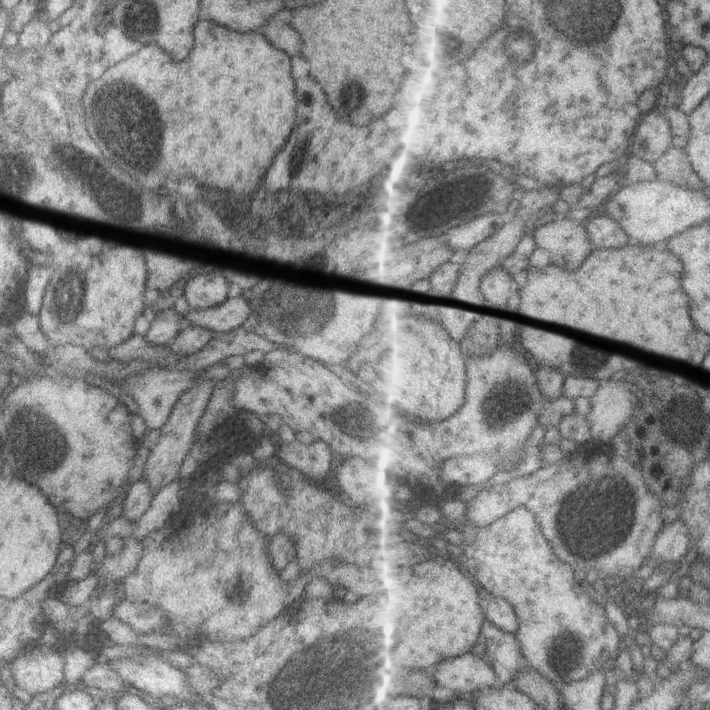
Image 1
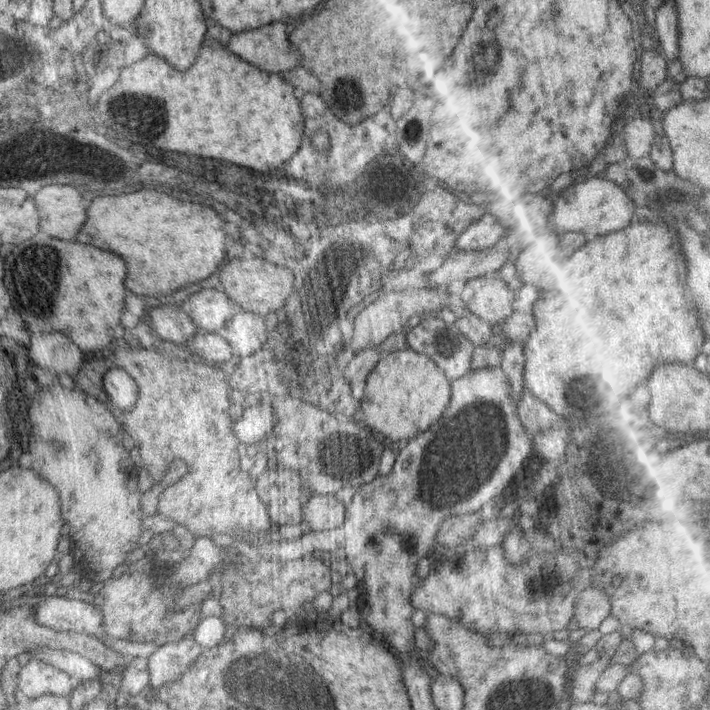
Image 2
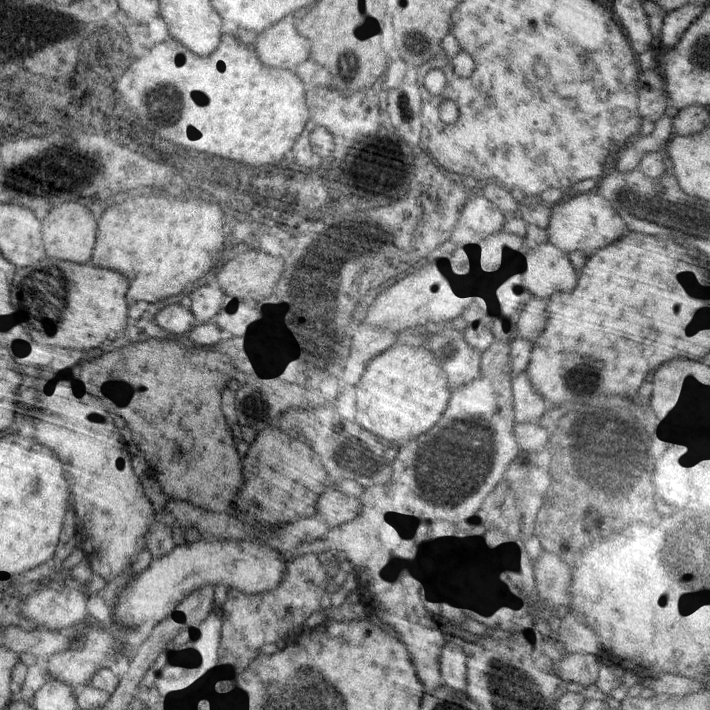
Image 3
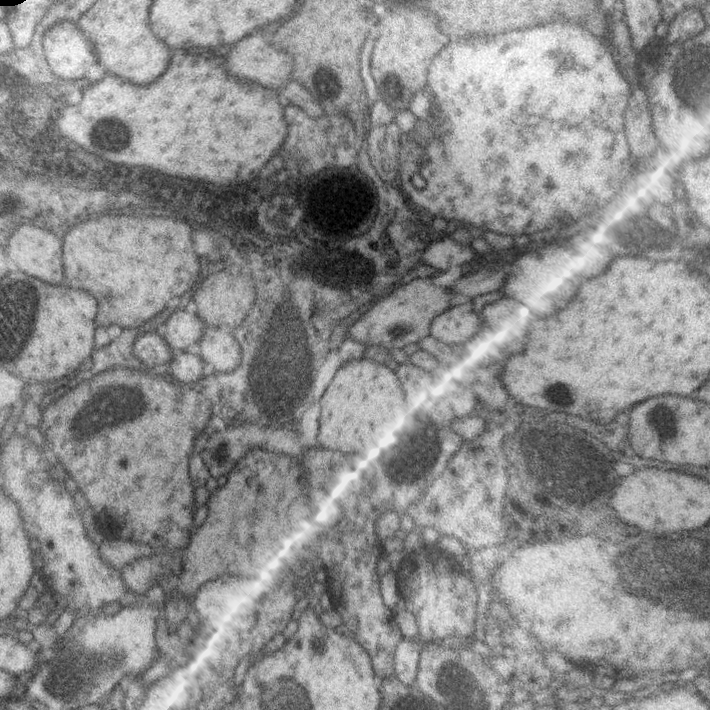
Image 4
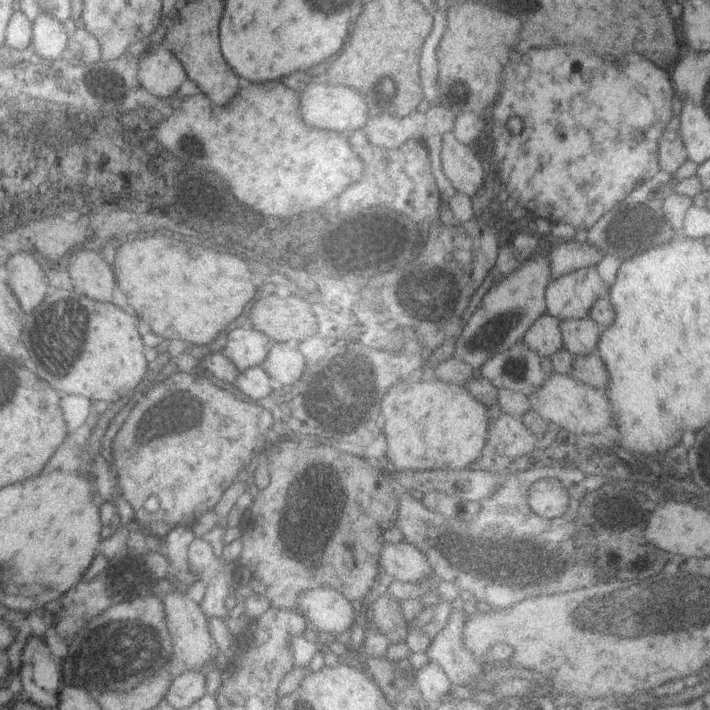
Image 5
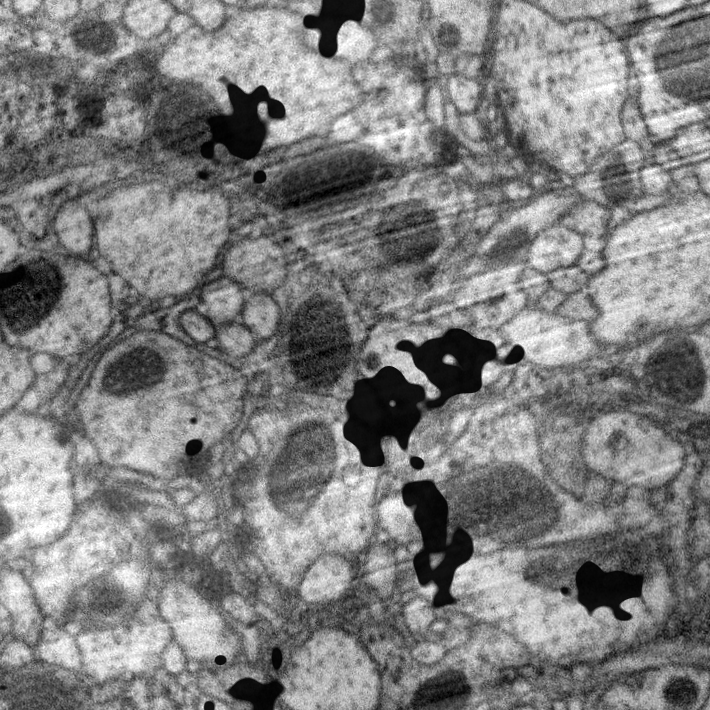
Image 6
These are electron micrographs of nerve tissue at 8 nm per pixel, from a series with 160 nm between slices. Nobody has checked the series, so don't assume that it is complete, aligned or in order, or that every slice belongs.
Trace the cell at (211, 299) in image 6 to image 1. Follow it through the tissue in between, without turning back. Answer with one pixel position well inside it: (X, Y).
(207, 291)

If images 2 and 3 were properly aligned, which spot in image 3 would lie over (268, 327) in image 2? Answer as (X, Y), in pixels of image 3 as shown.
(253, 314)

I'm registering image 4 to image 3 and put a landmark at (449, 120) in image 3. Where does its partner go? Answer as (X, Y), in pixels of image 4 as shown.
(425, 172)

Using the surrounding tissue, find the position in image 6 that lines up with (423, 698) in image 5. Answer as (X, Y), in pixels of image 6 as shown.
(408, 645)

